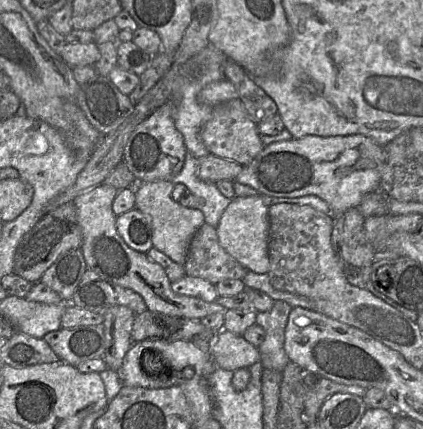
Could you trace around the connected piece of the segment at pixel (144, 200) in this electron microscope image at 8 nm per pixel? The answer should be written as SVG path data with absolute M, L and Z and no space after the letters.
M162 180L155 182L138 182L134 188L135 208L151 219L153 247L163 252L174 262L184 264L189 243L205 223L204 214L199 209L187 208L172 198L174 184Z

